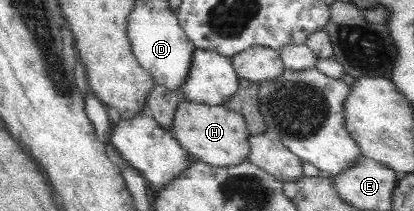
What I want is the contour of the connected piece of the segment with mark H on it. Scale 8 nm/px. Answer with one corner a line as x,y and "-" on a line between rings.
182,100
177,108
172,133
191,156
196,156
198,161
210,163
212,166
238,166
249,160
249,138
252,134
249,132
246,119
243,114
229,109
225,104
207,105

